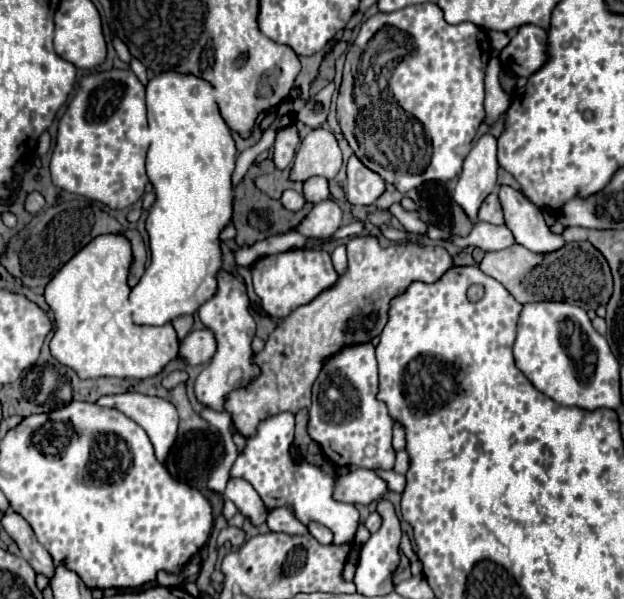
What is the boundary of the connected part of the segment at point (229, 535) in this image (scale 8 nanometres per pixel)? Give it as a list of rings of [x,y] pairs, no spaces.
[[[224,528],[217,537],[217,546],[220,548],[224,542],[230,542],[234,548],[244,544],[244,532],[240,528]]]

